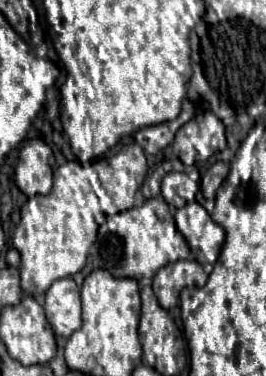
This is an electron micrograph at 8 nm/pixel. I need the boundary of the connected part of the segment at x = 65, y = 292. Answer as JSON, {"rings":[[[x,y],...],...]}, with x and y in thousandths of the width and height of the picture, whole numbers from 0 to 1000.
{"rings":[[[218,742],[173,779],[165,827],[180,859],[195,864],[218,896],[263,896],[278,880],[308,870],[301,838],[301,774],[278,742]]]}

